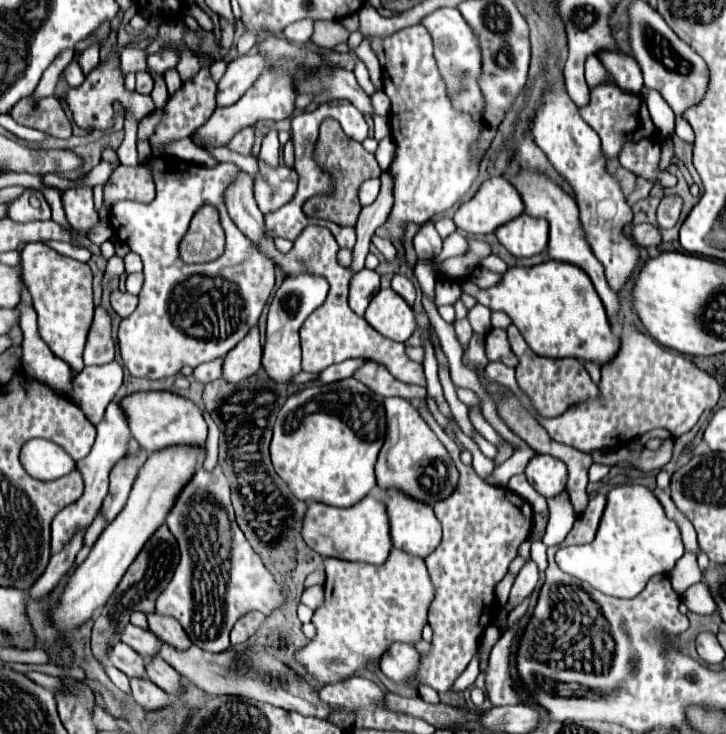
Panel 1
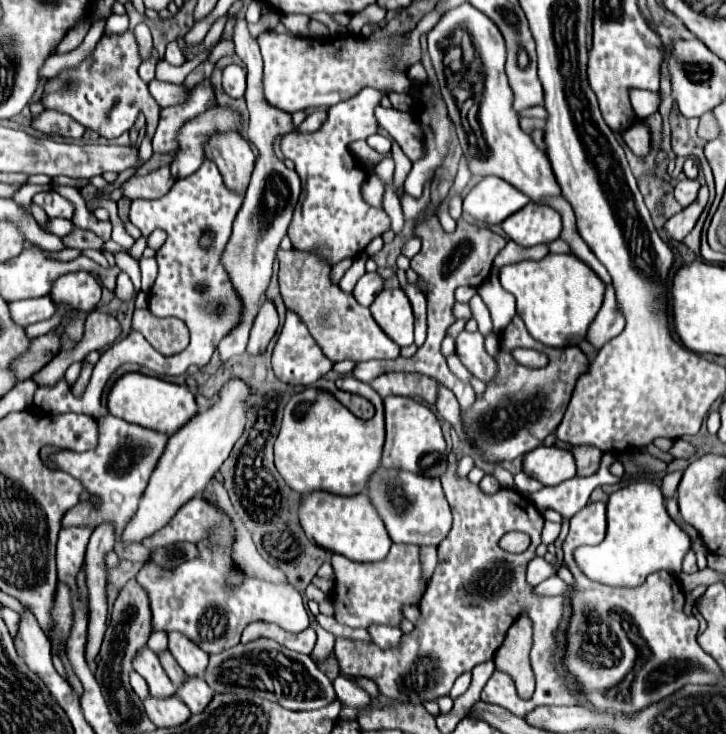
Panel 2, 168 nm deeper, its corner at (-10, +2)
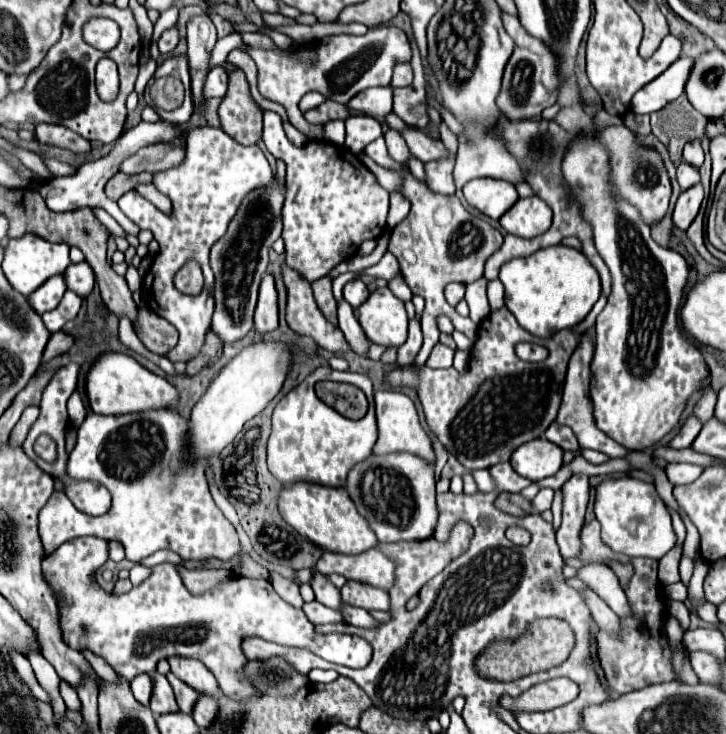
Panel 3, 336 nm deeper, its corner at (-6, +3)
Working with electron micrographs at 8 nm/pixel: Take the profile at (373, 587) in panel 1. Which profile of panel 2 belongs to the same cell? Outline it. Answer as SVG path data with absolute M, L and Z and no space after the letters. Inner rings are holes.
M392 545L386 559L376 563L356 563L342 555L332 555L336 585L332 601L336 605L336 619L350 627L364 627L372 623L398 627L402 619L402 605L418 605L422 597L422 569L416 545Z

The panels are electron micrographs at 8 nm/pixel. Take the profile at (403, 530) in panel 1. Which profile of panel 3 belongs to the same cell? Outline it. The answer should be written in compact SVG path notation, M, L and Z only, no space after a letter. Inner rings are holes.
M372 454L362 464L356 464L354 470L350 470L346 490L358 512L370 522L370 528L376 532L380 542L428 540L434 536L438 526L434 466L418 460L418 456Z

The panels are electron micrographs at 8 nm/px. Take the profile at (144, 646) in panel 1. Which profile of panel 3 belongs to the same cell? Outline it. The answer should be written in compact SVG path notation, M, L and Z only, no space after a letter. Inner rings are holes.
M172 672L166 674L170 686L174 688L174 694L176 694L176 702L178 702L178 708L186 714L190 714L190 708L194 708L194 700L198 700L198 692L194 688L190 688L188 684L184 684L182 680L178 680Z

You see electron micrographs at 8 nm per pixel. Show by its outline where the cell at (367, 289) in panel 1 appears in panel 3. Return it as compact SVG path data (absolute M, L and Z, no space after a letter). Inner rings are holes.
M356 278L356 280L352 280L352 282L348 282L348 284L344 286L344 298L352 304L352 308L360 308L360 304L362 304L368 296L370 296L370 292L368 292L366 284L364 284L360 278Z

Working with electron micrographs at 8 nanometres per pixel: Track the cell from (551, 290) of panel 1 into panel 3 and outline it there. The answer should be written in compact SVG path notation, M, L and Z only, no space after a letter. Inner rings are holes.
M562 244L544 248L528 258L514 258L506 262L500 268L500 282L504 284L506 290L506 308L516 316L522 328L526 328L538 338L548 338L560 330L574 328L576 324L580 324L602 294L600 277L594 266L586 260L586 256L582 256L580 250Z

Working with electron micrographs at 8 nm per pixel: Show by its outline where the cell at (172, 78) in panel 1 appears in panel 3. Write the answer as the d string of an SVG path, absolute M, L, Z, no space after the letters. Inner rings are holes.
M174 26L174 28L166 30L166 32L160 36L160 42L158 42L160 54L168 54L168 52L172 52L172 50L176 48L176 44L178 44L178 30L176 30L176 26Z

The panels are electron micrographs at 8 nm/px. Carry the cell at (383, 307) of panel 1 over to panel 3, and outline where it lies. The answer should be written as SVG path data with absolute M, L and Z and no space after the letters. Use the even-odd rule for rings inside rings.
M378 288L358 308L358 322L368 340L382 346L402 346L408 332L404 302L388 288Z

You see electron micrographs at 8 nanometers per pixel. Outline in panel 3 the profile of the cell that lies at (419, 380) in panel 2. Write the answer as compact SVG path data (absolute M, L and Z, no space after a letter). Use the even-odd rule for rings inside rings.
M500 308L480 324L466 374L458 374L454 368L432 370L422 366L412 380L412 366L398 366L388 372L384 380L392 386L412 388L414 384L430 430L464 468L490 468L508 462L518 446L540 438L556 420L562 402L566 366L576 344L578 334L572 330L556 332L544 340L536 338L516 322L508 308ZM520 342L542 344L550 354L540 364L524 362L514 354L514 346Z

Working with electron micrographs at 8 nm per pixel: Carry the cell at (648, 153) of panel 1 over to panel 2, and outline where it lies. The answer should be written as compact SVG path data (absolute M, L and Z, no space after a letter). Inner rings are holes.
M634 125L634 127L630 127L630 131L626 129L622 133L622 137L624 137L624 141L628 143L628 147L636 155L646 155L650 151L650 133L648 133L648 127Z

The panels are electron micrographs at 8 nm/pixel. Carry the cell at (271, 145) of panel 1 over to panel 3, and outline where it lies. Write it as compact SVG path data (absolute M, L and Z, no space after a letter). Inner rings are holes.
M310 92L310 94L306 94L306 96L300 100L300 110L302 110L302 112L308 112L310 108L320 106L324 100L326 100L326 98L324 98L324 96L318 96L318 92L316 92L316 94Z

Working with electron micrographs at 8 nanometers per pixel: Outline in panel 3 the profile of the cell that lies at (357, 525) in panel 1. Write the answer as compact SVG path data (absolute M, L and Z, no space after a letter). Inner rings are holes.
M306 482L284 486L280 492L278 508L282 512L282 518L292 528L296 528L296 532L300 532L310 542L318 544L328 552L358 556L378 544L378 538L374 536L370 524L366 522L366 518L358 514L356 504L350 500L344 488L326 488L320 484L306 484Z

